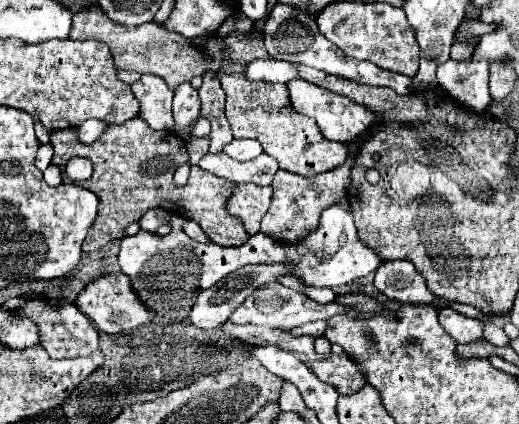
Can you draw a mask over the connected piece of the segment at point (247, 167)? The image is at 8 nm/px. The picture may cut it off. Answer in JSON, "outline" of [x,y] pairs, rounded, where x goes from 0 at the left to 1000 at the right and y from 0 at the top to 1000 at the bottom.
{"outline":[[[430,358],[422,363],[399,363],[383,377],[383,392],[391,401],[410,406],[414,415],[430,415],[445,429],[491,429],[491,434],[522,434],[534,396],[534,377],[518,373],[511,358],[480,382],[461,382]]]}

